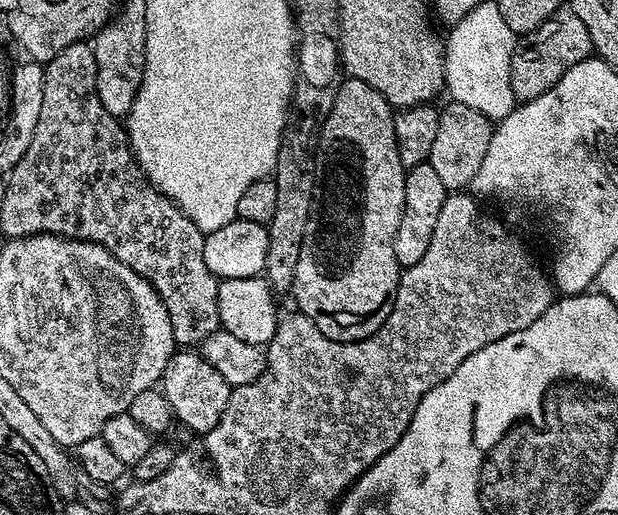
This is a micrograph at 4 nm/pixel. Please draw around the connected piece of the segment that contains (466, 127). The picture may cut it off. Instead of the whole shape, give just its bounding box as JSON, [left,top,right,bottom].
[430,100,495,192]

